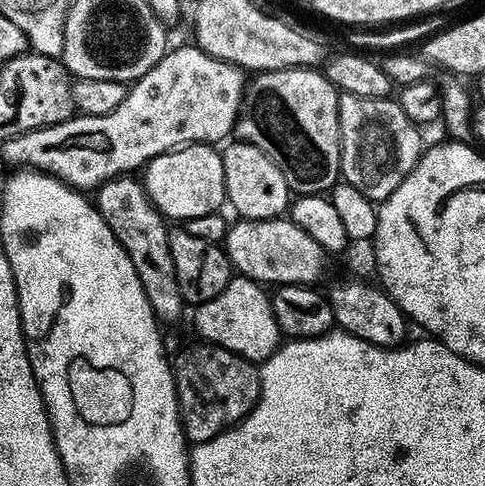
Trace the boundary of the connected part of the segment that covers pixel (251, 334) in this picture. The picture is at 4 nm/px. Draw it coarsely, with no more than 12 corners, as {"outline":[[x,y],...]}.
{"outline":[[235,277],[193,312],[203,344],[255,365],[284,336],[267,288]]}

